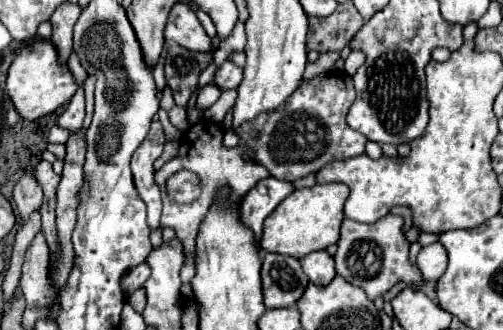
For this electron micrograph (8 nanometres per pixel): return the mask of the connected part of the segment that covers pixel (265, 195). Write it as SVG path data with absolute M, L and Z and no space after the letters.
M266 178L266 180L260 180L246 194L246 198L240 204L240 222L254 232L256 244L262 238L262 222L266 220L266 216L292 192L294 192L294 186L290 182Z

